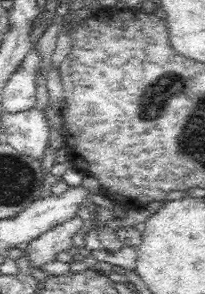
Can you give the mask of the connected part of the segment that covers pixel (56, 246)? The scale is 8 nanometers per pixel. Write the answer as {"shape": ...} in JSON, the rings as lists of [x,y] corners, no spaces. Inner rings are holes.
{"shape":[[[76,215],[61,225],[55,226],[36,240],[24,246],[31,267],[41,268],[43,265],[56,261],[56,255],[68,252],[72,247],[72,237],[82,229],[83,219]]]}

